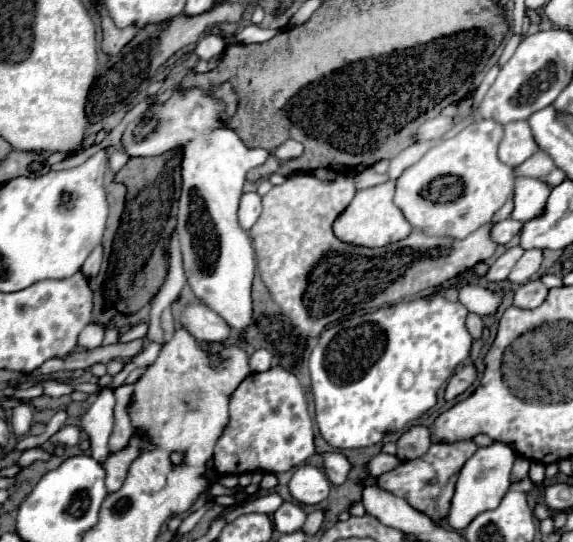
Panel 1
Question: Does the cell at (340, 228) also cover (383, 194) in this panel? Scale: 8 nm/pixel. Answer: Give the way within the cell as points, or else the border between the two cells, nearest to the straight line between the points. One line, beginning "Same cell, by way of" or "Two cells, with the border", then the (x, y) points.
Same cell, by way of (364, 214)

